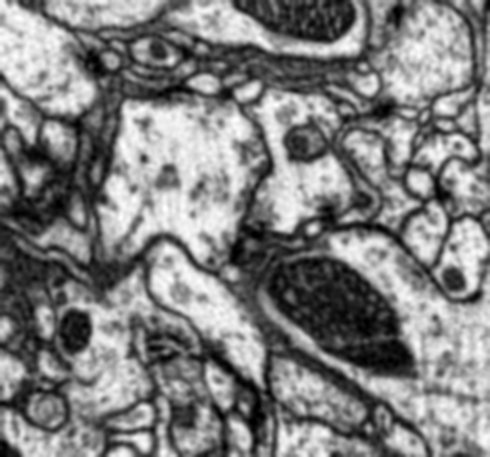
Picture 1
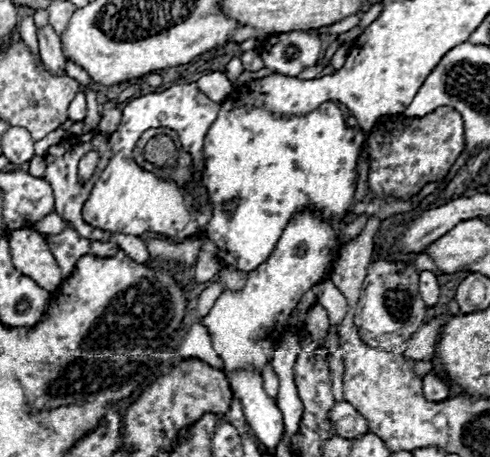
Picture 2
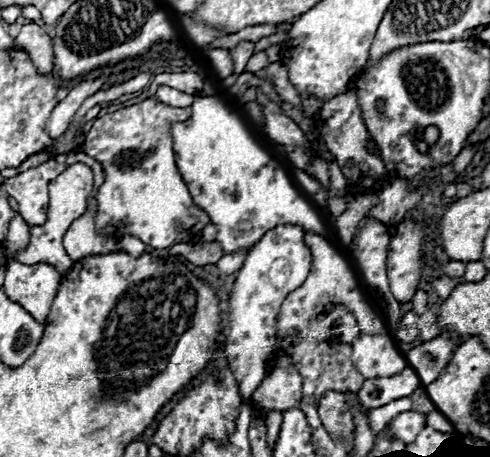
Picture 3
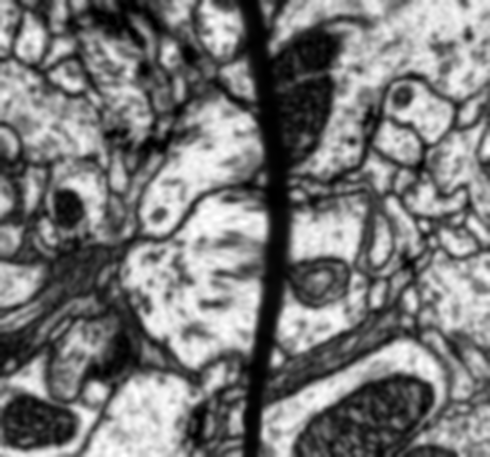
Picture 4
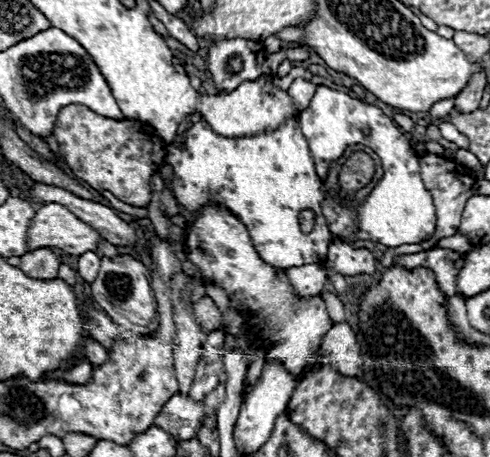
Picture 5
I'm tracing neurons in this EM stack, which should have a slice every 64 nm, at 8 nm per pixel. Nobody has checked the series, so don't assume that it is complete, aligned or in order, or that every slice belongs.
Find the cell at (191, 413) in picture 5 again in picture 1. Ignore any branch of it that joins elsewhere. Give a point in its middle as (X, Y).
(140, 416)

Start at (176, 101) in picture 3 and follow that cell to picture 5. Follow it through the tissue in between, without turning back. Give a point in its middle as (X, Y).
(300, 93)

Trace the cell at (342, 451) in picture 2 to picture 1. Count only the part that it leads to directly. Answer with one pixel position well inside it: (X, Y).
(141, 439)

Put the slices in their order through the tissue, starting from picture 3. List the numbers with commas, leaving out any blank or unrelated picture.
3, 1, 4, 2, 5

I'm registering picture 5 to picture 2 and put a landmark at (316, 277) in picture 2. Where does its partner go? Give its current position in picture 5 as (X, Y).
(207, 278)

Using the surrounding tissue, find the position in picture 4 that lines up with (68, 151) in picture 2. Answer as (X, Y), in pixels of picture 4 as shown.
(404, 249)

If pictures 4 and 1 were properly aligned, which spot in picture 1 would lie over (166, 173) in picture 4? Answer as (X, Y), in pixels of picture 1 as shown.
(179, 307)

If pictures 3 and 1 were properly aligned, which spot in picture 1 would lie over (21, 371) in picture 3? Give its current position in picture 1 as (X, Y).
(464, 309)

